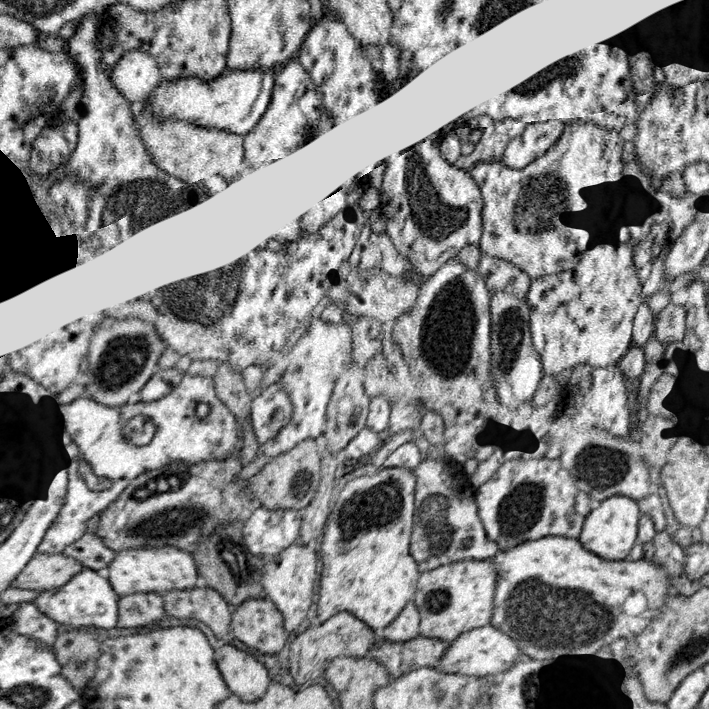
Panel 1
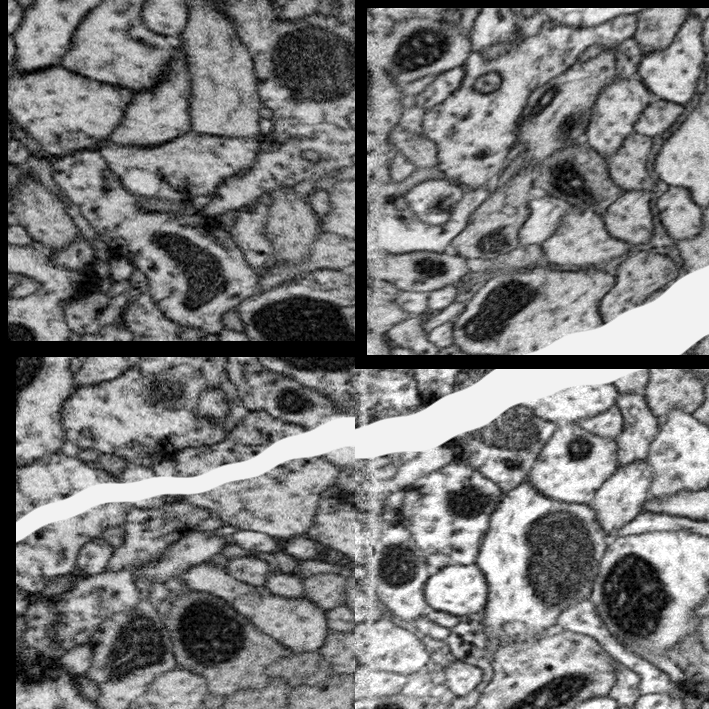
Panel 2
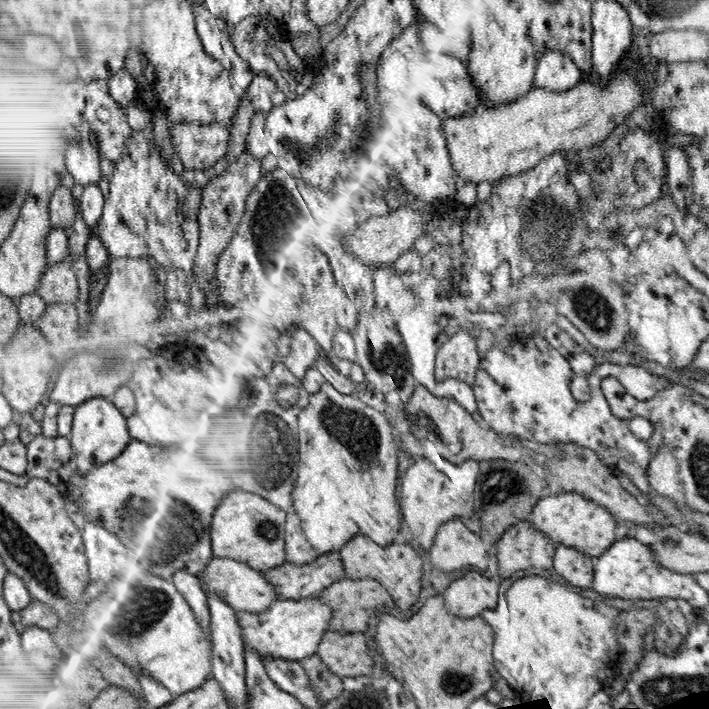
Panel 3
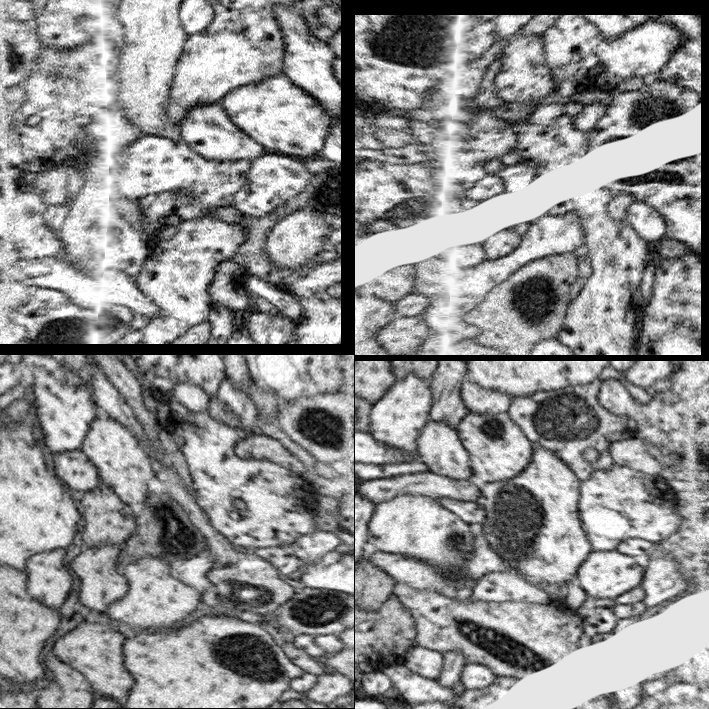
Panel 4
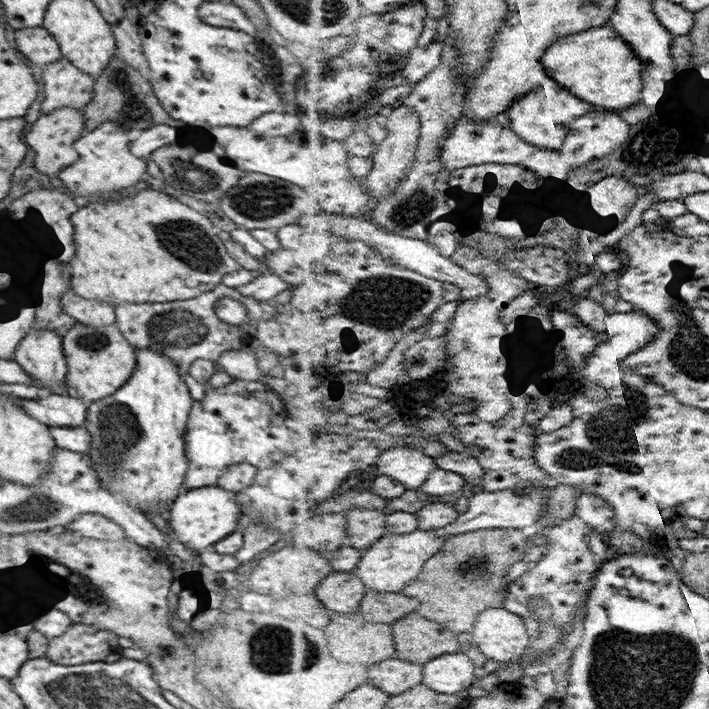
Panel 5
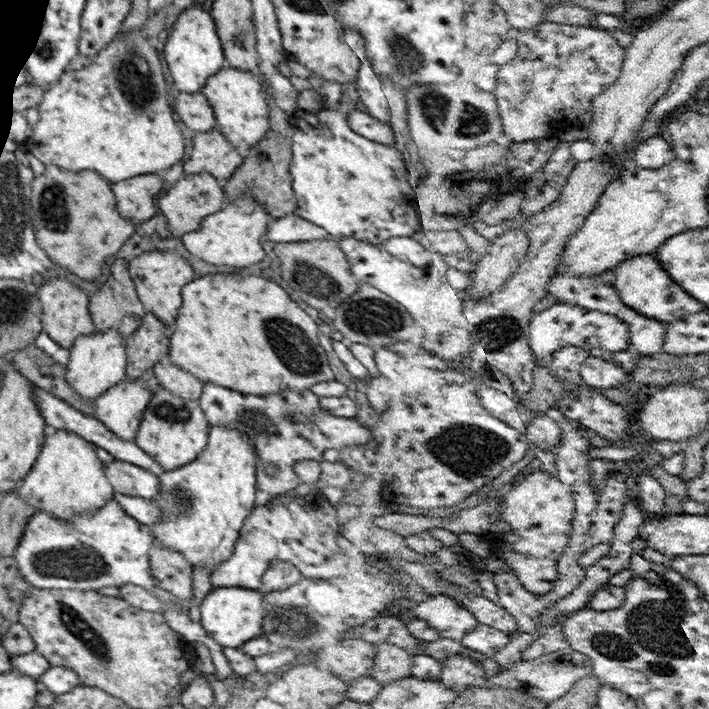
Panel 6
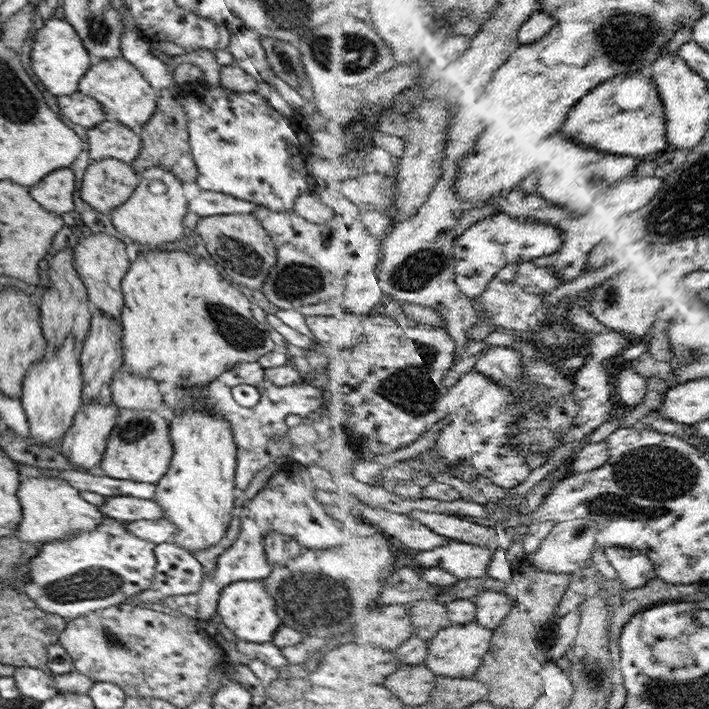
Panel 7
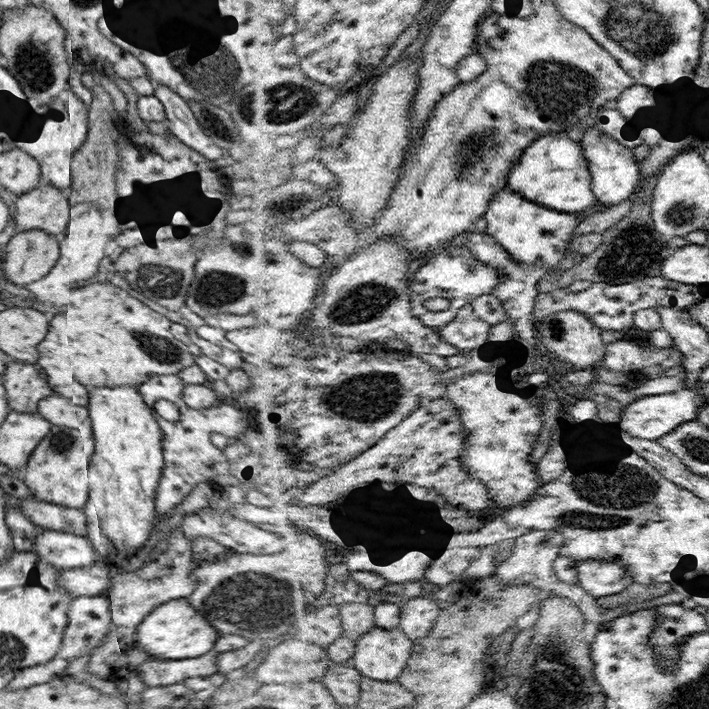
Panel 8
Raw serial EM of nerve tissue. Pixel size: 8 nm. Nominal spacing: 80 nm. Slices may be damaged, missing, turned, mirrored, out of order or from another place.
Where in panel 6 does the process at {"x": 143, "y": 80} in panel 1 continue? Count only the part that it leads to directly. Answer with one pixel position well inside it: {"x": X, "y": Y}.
{"x": 657, "y": 153}

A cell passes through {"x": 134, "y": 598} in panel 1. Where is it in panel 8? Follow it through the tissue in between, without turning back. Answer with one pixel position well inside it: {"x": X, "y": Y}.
{"x": 16, "y": 171}

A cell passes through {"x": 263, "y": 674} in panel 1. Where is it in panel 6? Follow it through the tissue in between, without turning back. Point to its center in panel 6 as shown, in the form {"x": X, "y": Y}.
{"x": 134, "y": 199}

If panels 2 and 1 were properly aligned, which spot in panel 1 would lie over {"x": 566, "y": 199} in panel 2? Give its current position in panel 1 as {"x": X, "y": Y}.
{"x": 246, "y": 550}

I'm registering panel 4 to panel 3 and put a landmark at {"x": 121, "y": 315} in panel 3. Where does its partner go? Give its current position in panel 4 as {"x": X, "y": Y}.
{"x": 371, "y": 192}

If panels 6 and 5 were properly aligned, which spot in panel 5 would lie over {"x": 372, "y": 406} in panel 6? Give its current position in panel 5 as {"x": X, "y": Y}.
{"x": 284, "y": 284}

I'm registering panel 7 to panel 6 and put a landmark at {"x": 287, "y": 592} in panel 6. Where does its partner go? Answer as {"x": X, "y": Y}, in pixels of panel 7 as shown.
{"x": 296, "y": 571}

